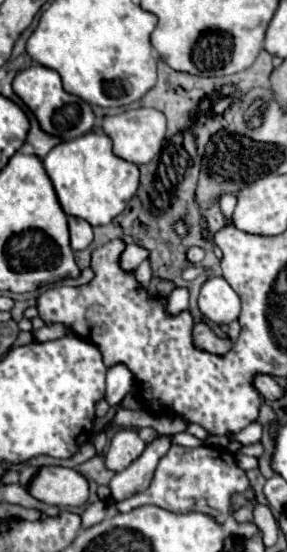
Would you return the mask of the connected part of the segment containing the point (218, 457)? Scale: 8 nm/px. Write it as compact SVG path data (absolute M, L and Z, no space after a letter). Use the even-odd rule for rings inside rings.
M172 445L168 455L160 459L150 487L142 493L136 493L136 495L124 499L124 501L112 503L112 509L120 511L120 513L128 513L128 511L132 511L136 507L142 507L142 505L156 505L156 507L174 511L174 507L166 501L166 495L170 491L180 499L204 501L212 509L212 517L218 523L224 523L230 515L230 497L234 493L244 493L248 485L250 485L250 481L248 481L246 473L238 467L236 457L232 453L228 453L226 449L220 449L220 447L216 449L216 447L210 447L210 445L202 445L202 447L196 447L196 449L182 447L182 445Z

